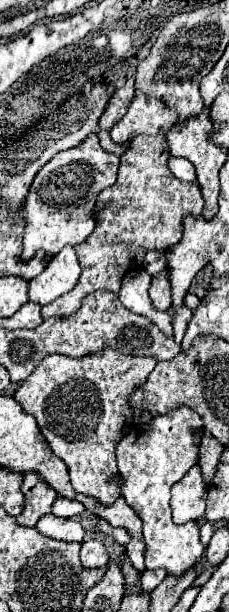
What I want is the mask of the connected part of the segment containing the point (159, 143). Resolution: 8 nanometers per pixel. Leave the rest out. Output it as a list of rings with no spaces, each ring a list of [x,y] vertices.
[[[167,134],[135,136],[129,142],[129,148],[121,156],[117,182],[111,188],[105,188],[97,200],[95,232],[79,244],[79,258],[83,266],[79,282],[69,294],[43,306],[43,318],[73,316],[81,308],[83,296],[95,290],[109,290],[117,294],[125,272],[139,270],[147,252],[165,252],[181,240],[183,216],[201,216],[203,196],[199,186],[177,180],[167,166],[169,158],[171,152]]]

